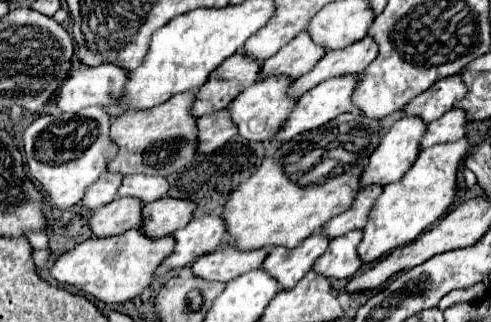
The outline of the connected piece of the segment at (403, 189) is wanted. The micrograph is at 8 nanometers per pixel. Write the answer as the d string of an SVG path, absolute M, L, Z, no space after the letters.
M466 138L452 142L452 144L436 144L426 150L422 150L412 164L412 168L400 178L400 182L384 186L384 192L376 198L368 222L364 226L364 236L358 244L358 256L364 264L370 264L378 260L380 256L386 256L388 252L410 244L416 240L426 228L430 228L444 212L450 208L456 196L456 172L460 160L468 156L472 146Z

